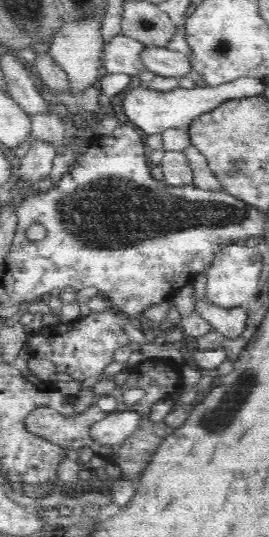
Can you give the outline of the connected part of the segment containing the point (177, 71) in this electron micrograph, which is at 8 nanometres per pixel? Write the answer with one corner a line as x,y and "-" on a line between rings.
145,47
140,54
142,68
159,76
183,77
191,69
189,57
167,47

